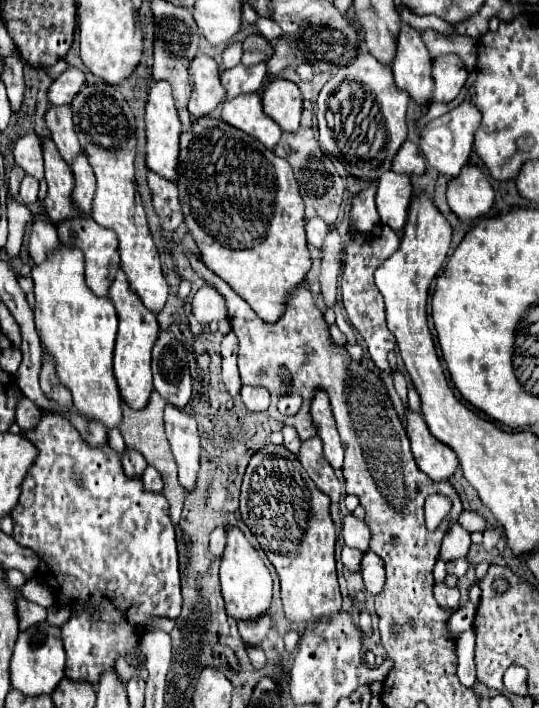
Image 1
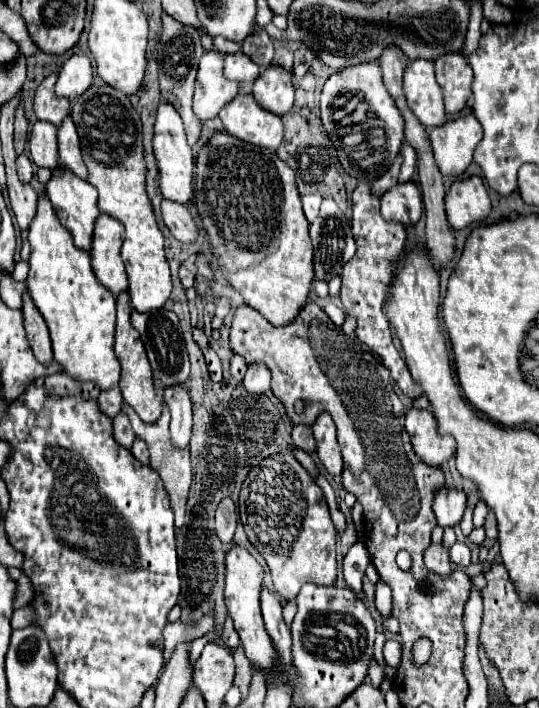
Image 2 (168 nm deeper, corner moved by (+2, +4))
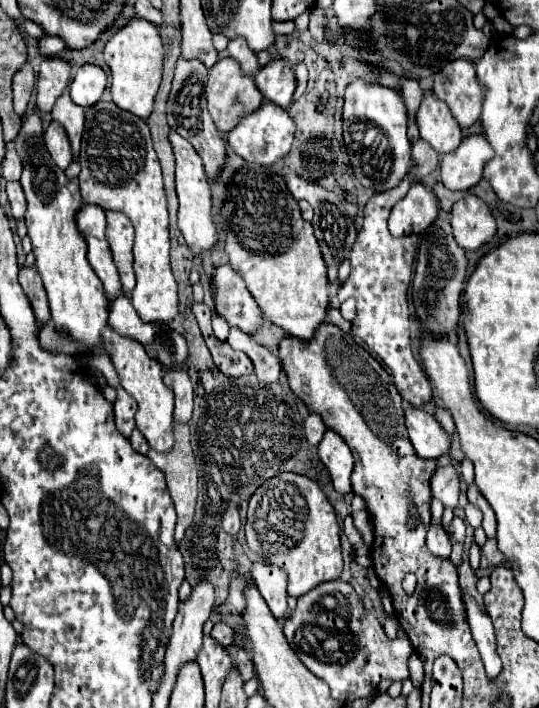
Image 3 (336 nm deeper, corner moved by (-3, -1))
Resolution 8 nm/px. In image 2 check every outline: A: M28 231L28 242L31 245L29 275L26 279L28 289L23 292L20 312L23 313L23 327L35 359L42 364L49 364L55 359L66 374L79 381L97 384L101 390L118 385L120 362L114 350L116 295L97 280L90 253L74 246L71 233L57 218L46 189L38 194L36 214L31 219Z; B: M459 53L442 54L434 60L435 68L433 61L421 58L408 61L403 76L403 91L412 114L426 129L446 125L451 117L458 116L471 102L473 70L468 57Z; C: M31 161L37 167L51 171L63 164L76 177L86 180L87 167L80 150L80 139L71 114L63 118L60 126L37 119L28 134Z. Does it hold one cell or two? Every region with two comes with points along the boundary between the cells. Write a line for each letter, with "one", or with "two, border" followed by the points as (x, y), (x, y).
A: two, border (28, 289), (34, 305), (46, 323), (50, 337), (51, 352), (54, 358)
B: two, border (434, 68), (433, 73), (442, 93), (444, 109), (452, 116)
C: two, border (57, 127), (57, 153), (60, 163)

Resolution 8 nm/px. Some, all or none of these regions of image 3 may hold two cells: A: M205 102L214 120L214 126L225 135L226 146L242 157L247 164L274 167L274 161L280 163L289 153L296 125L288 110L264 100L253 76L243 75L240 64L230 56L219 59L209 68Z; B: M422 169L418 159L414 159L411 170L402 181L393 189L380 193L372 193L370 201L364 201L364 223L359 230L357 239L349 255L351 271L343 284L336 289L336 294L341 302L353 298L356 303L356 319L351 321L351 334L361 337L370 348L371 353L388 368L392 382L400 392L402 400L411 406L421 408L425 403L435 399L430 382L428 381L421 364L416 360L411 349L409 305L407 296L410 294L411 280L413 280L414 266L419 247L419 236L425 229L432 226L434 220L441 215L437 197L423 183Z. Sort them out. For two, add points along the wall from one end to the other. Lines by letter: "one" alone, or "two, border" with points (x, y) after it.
A: two, border (264, 101), (254, 110), (245, 113), (225, 136)
B: two, border (418, 181), (415, 181), (391, 207), (386, 224), (393, 236), (410, 233), (419, 235)

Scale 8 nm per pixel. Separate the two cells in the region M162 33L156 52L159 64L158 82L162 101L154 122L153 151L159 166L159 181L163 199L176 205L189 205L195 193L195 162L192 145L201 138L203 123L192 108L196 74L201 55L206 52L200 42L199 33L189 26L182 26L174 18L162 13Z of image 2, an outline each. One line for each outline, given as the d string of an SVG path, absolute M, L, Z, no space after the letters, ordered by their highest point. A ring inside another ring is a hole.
M162 13L162 33L158 41L156 52L161 52L156 60L159 64L158 82L161 89L161 98L165 103L169 103L179 114L184 125L187 136L187 143L196 145L201 138L201 128L203 123L195 115L192 108L192 98L194 96L196 74L198 63L201 55L206 52L200 42L199 33L189 26L182 26L180 22L176 22L174 18L168 17L166 13Z
M161 101L154 122L153 151L159 166L159 181L163 199L176 205L189 205L195 193L195 162L192 145L187 143L183 122L175 108Z

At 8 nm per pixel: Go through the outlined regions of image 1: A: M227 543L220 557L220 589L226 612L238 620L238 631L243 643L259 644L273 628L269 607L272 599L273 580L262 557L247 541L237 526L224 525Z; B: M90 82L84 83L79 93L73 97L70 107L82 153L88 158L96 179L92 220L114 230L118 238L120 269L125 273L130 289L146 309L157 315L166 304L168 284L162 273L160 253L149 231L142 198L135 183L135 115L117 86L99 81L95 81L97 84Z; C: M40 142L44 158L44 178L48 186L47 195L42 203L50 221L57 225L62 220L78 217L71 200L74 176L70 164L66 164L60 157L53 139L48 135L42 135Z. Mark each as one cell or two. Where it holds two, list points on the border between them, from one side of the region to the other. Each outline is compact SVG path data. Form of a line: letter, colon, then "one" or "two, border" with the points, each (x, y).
A: two, border (268, 611), (251, 619), (238, 621)
B: one
C: one

